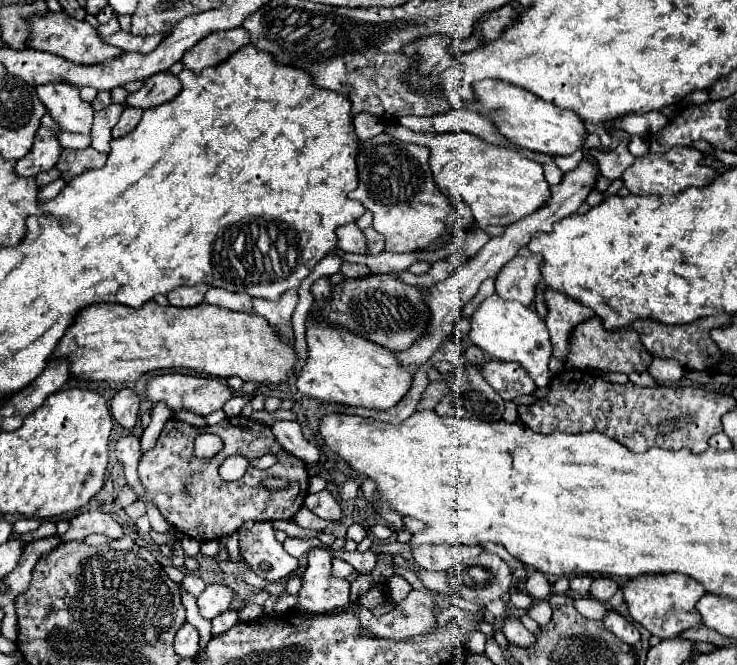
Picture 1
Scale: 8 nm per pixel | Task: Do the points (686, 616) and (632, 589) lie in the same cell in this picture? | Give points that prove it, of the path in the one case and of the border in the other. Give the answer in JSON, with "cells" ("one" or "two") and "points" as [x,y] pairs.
{"cells":"one","points":[[683,616],[675,589]]}

